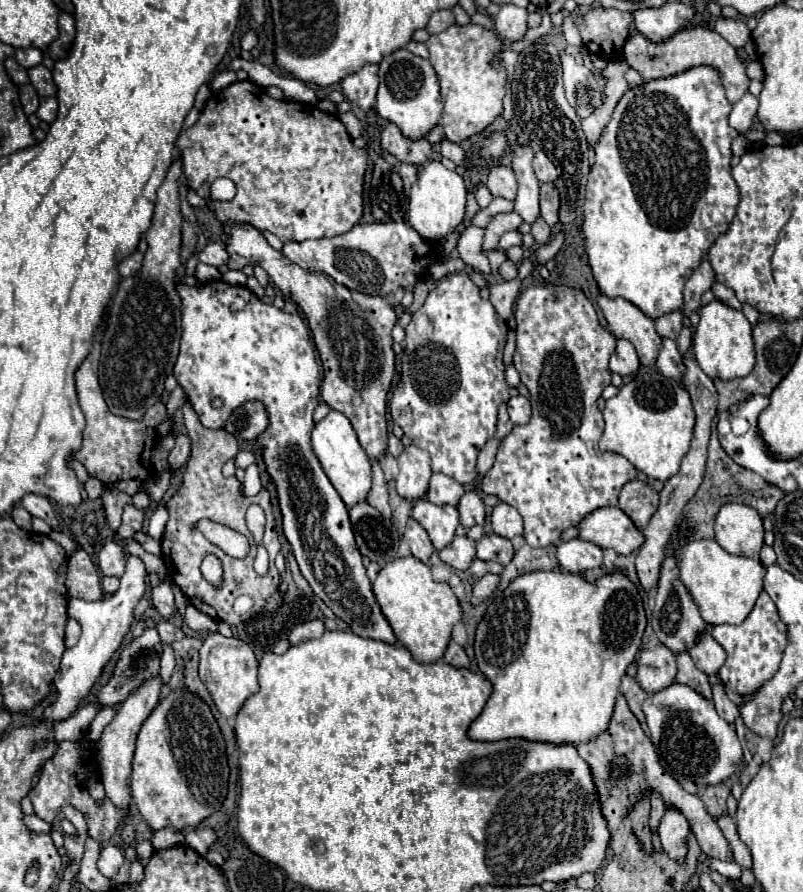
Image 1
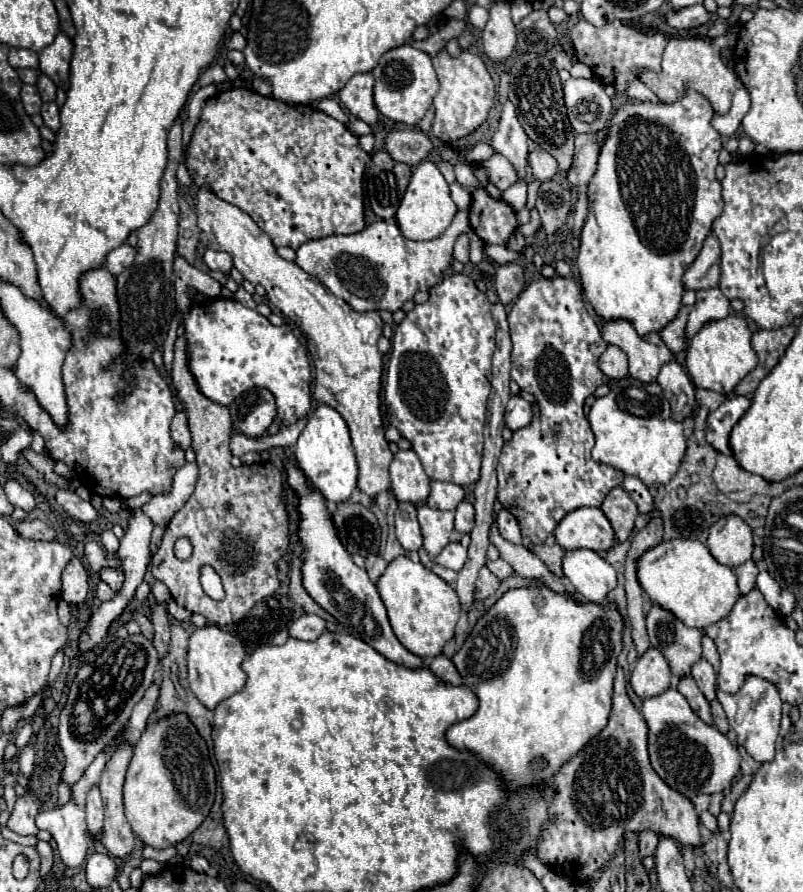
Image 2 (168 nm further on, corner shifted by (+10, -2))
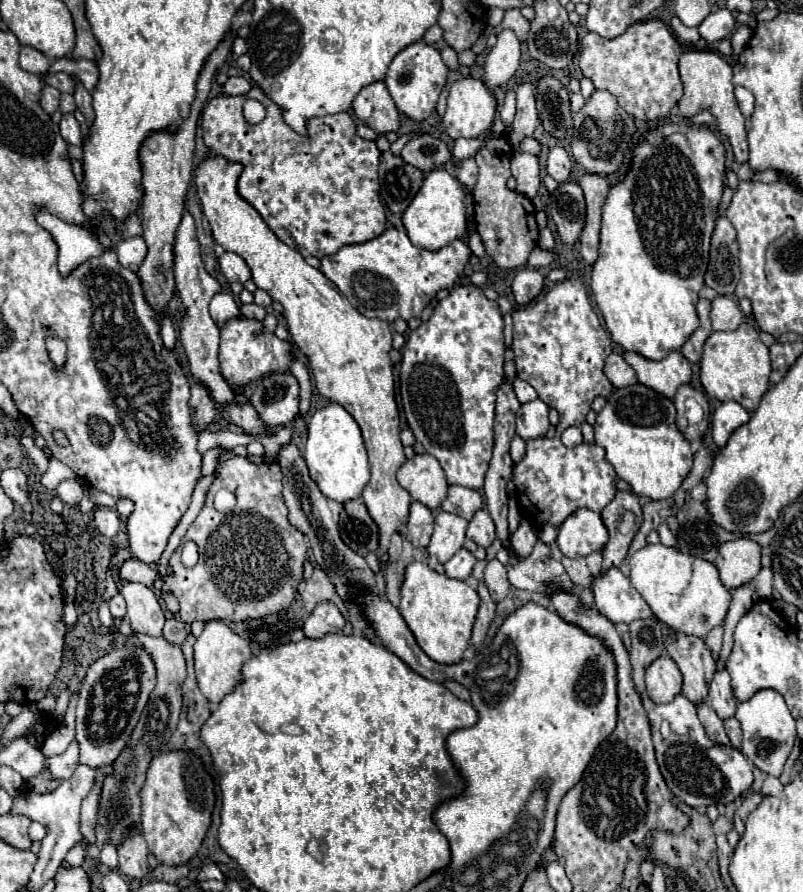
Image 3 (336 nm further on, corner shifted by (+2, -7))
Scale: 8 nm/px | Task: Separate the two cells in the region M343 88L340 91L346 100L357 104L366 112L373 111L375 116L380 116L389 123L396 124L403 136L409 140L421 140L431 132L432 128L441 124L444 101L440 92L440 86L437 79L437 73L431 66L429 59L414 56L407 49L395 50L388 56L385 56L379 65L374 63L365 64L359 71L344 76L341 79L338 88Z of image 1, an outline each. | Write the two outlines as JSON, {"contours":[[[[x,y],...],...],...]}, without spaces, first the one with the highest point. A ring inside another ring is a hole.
{"contours":[[[[407,49],[395,50],[385,56],[378,68],[379,86],[376,93],[375,116],[396,124],[409,140],[421,140],[432,128],[441,124],[444,101],[437,73],[429,59],[414,56]]],[[[374,63],[365,64],[359,71],[344,76],[338,85],[338,88],[343,88],[340,94],[344,95],[346,100],[357,104],[368,113],[373,111],[376,104],[378,68],[379,65]]]]}

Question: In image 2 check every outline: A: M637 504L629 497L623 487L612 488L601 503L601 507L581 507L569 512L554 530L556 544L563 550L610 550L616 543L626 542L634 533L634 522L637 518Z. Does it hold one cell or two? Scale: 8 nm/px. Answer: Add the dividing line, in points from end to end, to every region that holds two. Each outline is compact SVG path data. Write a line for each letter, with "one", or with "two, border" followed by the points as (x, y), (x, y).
A: two, border (601, 507), (600, 510), (610, 523), (616, 542)

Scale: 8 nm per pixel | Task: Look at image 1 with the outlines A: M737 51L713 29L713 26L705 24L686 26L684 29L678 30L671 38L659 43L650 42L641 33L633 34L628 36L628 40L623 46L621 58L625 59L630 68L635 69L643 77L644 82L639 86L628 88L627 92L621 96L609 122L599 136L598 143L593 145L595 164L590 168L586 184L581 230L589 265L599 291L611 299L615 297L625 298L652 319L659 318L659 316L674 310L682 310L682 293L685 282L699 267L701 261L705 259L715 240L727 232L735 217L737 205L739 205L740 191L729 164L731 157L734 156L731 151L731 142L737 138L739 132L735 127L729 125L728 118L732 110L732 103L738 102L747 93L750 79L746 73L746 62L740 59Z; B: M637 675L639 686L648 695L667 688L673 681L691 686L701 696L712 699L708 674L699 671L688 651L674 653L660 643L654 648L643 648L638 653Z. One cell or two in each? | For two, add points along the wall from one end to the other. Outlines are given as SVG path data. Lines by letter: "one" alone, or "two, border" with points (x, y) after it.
A: two, border (644, 81), (670, 75), (693, 65), (711, 65), (720, 74), (725, 96), (732, 102)
B: two, border (676, 653), (675, 663), (677, 670), (674, 677), (675, 680)

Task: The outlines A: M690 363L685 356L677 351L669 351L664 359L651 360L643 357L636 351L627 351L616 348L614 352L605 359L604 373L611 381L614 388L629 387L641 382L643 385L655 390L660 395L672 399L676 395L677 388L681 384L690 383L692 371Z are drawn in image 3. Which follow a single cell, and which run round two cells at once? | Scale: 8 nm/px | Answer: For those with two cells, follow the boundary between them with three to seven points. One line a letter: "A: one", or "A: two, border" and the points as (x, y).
A: two, border (621, 350), (622, 358), (632, 368), (638, 381)

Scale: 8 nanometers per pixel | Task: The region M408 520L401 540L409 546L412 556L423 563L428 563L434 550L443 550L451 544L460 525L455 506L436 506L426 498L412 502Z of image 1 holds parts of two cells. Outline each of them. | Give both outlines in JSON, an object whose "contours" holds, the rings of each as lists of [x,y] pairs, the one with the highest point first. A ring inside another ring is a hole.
{"contours":[[[[426,498],[412,502],[410,518],[427,531],[434,549],[439,551],[449,546],[455,536],[459,514],[455,506],[436,506]]],[[[408,519],[405,533],[401,536],[401,540],[409,546],[412,556],[419,558],[421,562],[428,563],[429,557],[434,552],[433,543],[420,524],[413,520]]]]}

